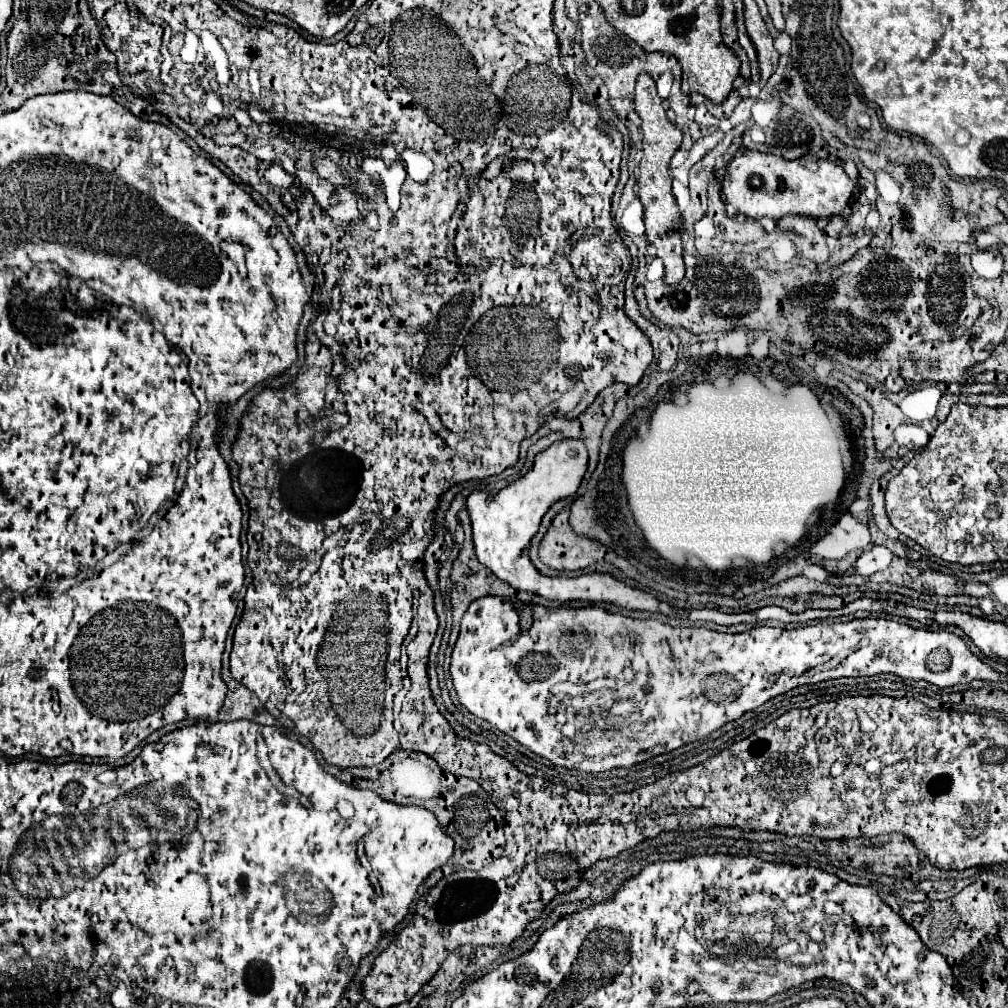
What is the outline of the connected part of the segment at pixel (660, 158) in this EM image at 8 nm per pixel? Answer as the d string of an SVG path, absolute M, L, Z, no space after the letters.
M641 73L637 79L635 89L635 111L643 119L641 131L643 131L643 159L639 163L639 199L645 207L645 237L647 241L657 249L657 257L665 263L665 283L675 285L685 277L685 263L683 263L683 223L681 223L681 211L677 207L677 201L671 193L671 175L669 175L669 161L673 153L679 149L683 133L667 119L667 111L663 105L663 99L657 93L655 81L649 73Z

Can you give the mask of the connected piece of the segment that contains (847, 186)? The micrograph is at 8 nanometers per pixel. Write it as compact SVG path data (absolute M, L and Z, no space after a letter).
M743 151L729 161L723 179L727 203L753 219L761 219L763 215L773 219L781 219L785 215L805 215L813 219L841 215L849 205L853 189L855 183L847 177L841 165L829 159L817 159L813 155L787 161L771 153Z

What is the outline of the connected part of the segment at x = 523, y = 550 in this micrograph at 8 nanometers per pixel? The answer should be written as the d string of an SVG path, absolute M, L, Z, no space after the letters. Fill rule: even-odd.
M565 439L553 443L547 451L541 451L535 457L533 469L517 479L515 483L503 487L497 493L485 493L485 491L473 491L467 497L467 511L473 525L473 543L479 561L489 567L499 579L505 583L511 583L515 589L531 591L537 595L543 595L549 601L611 601L615 605L627 607L627 609L643 609L643 611L658 610L667 616L667 613L675 617L675 608L665 602L659 602L653 595L629 587L623 581L607 575L607 573L589 573L581 577L545 577L541 575L535 565L529 559L529 545L533 535L537 533L543 515L549 511L549 507L565 499L569 495L575 495L579 489L583 475L587 471L587 447L579 439Z

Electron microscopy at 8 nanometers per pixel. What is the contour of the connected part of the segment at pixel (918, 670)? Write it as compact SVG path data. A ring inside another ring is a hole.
M485 595L475 599L469 609L465 611L461 619L461 631L459 639L455 643L453 655L451 655L451 677L453 685L457 689L461 705L475 717L481 717L501 729L503 733L511 735L517 739L521 745L531 749L533 753L553 761L555 765L567 767L567 769L579 769L587 773L601 773L609 771L615 767L633 767L635 763L641 763L645 759L651 759L655 755L669 753L677 747L683 747L687 743L693 743L697 739L707 737L715 729L723 727L729 721L739 719L745 711L751 711L765 701L793 689L799 685L813 685L821 683L827 679L839 679L839 677L857 677L857 675L879 675L879 673L893 673L899 675L901 679L925 679L937 687L951 687L957 683L971 683L973 679L983 679L983 681L1005 681L1005 675L997 673L993 667L983 663L977 655L969 651L969 647L963 643L961 637L957 637L951 631L923 631L923 629L913 629L909 625L897 623L893 619L853 619L847 623L819 623L819 625L807 625L799 629L777 629L777 627L753 627L743 633L721 633L721 631L711 631L711 629L699 629L699 627L671 627L663 621L657 619L631 619L621 613L609 613L601 607L587 605L587 607L569 607L561 605L557 611L547 611L541 607L537 611L537 619L521 623L521 613L515 607L515 601L499 597L499 595ZM731 679L737 681L739 687L731 691Z

